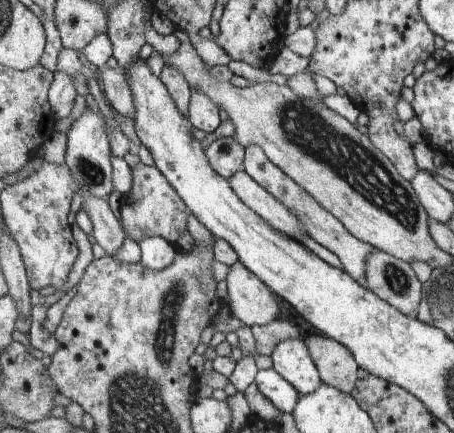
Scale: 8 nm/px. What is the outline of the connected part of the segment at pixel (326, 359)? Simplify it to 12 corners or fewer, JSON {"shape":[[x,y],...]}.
{"shape":[[333,338],[305,340],[322,383],[351,395],[359,366]]}

